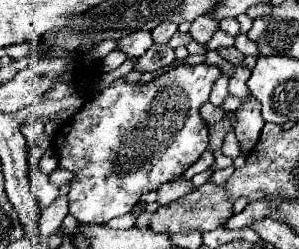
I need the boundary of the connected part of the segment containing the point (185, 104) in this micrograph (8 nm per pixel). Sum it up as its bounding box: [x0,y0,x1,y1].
[55,63,221,225]

